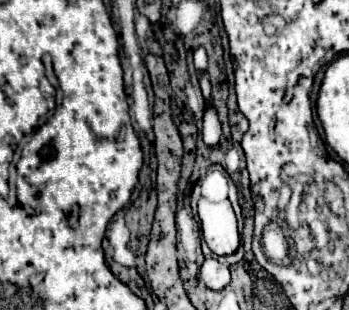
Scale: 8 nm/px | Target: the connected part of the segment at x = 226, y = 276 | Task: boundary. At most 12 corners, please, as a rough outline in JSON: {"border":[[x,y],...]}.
{"border":[[208,258],[200,280],[212,290],[230,284],[226,264]]}

